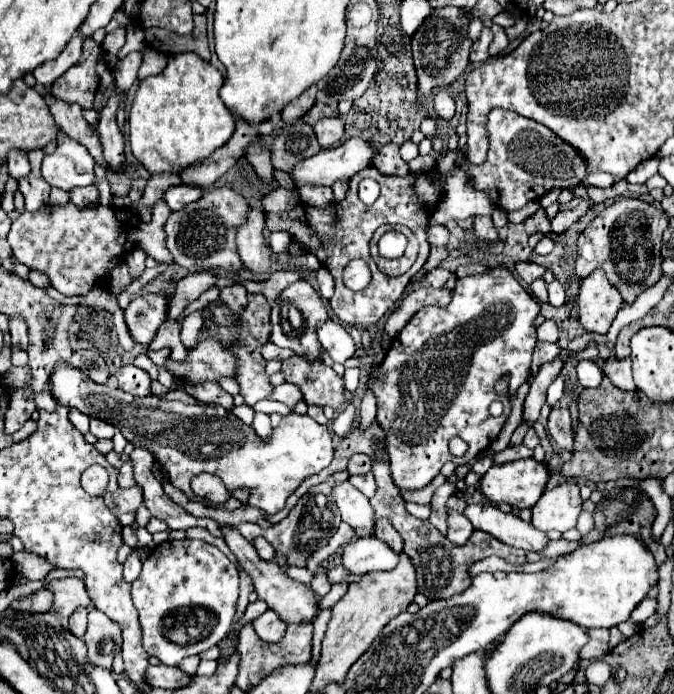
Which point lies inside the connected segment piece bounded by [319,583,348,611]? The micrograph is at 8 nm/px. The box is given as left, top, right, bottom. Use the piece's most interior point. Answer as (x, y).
(337, 591)

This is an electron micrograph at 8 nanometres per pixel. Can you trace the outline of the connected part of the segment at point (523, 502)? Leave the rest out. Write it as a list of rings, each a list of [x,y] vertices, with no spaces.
[[[519,459],[513,463],[493,465],[479,481],[483,495],[499,505],[509,503],[511,507],[533,507],[543,495],[549,469],[535,459]]]

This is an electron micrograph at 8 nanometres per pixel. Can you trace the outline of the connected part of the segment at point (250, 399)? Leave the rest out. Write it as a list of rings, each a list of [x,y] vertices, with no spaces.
[[[249,295],[249,305],[247,309],[239,315],[235,333],[239,337],[239,347],[235,349],[235,355],[239,357],[239,377],[237,383],[241,387],[241,395],[245,397],[245,403],[253,407],[261,399],[269,399],[273,393],[273,385],[269,381],[269,375],[265,373],[265,359],[261,355],[261,347],[269,341],[271,335],[271,323],[269,323],[269,303],[263,295]]]

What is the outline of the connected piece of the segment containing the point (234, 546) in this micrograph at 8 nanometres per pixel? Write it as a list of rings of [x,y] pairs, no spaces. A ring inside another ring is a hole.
[[[221,525],[221,533],[223,533],[223,539],[227,541],[231,553],[237,557],[239,565],[243,569],[247,569],[249,577],[253,579],[253,587],[257,591],[258,599],[267,601],[267,605],[271,607],[285,623],[307,623],[307,621],[313,621],[313,617],[317,615],[317,597],[315,593],[311,591],[311,587],[295,581],[295,579],[289,579],[285,575],[285,569],[279,567],[275,561],[263,561],[255,547],[231,525]]]

